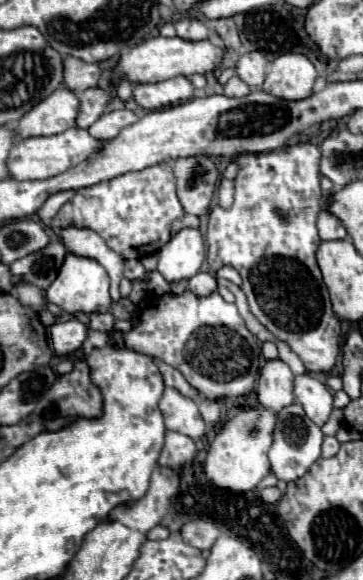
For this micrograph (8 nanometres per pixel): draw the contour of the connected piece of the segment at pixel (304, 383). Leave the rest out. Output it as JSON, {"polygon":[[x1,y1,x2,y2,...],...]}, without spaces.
{"polygon":[[307,375,295,377,295,399,303,405,307,417,319,427,325,425,333,411,333,395,329,393,329,387]]}

